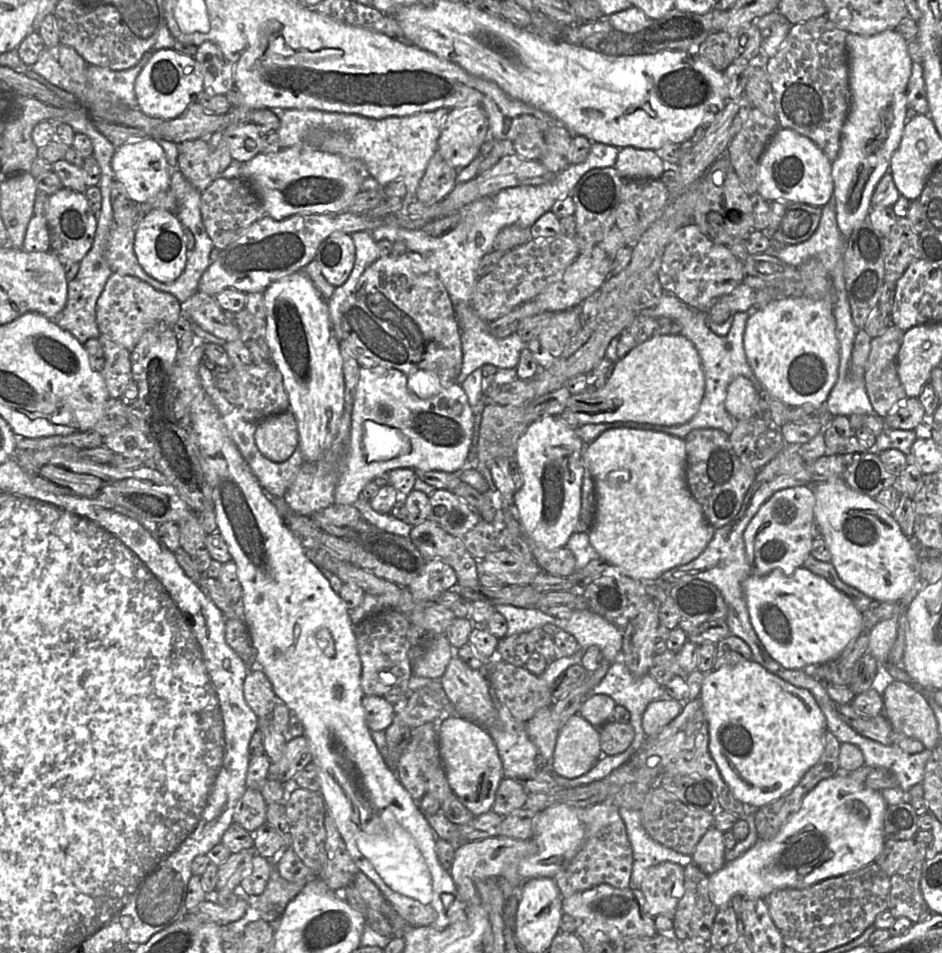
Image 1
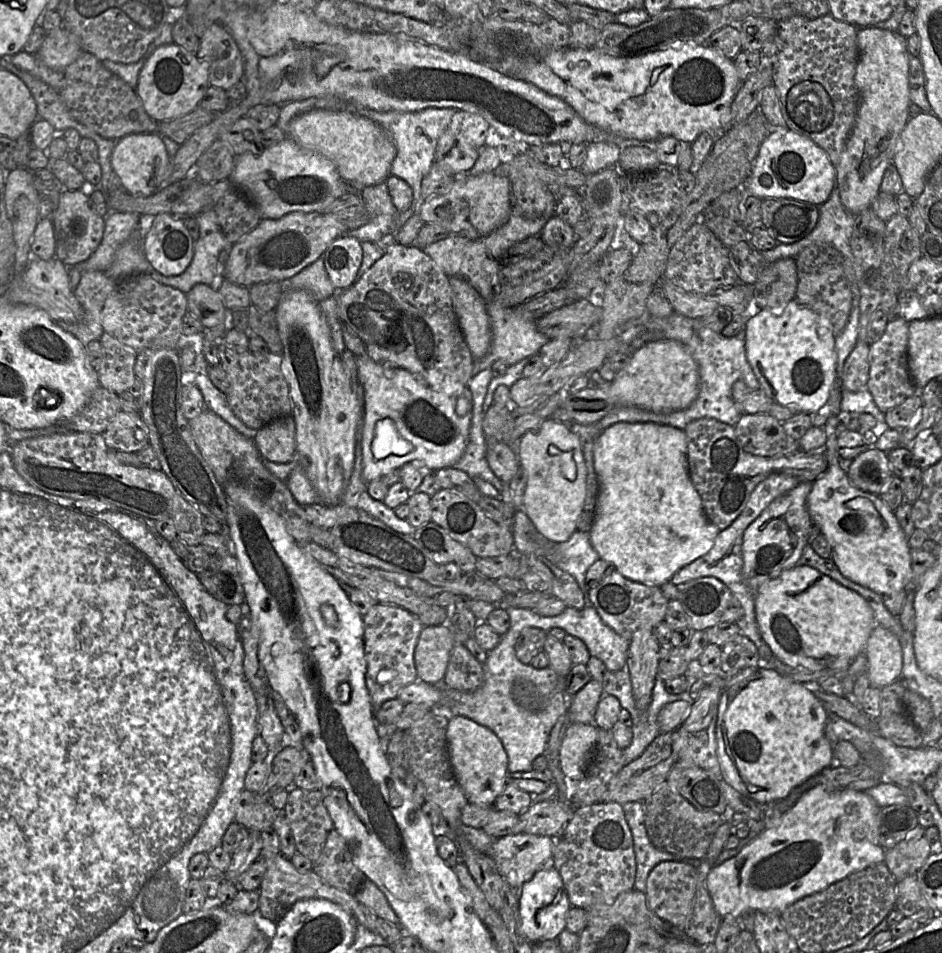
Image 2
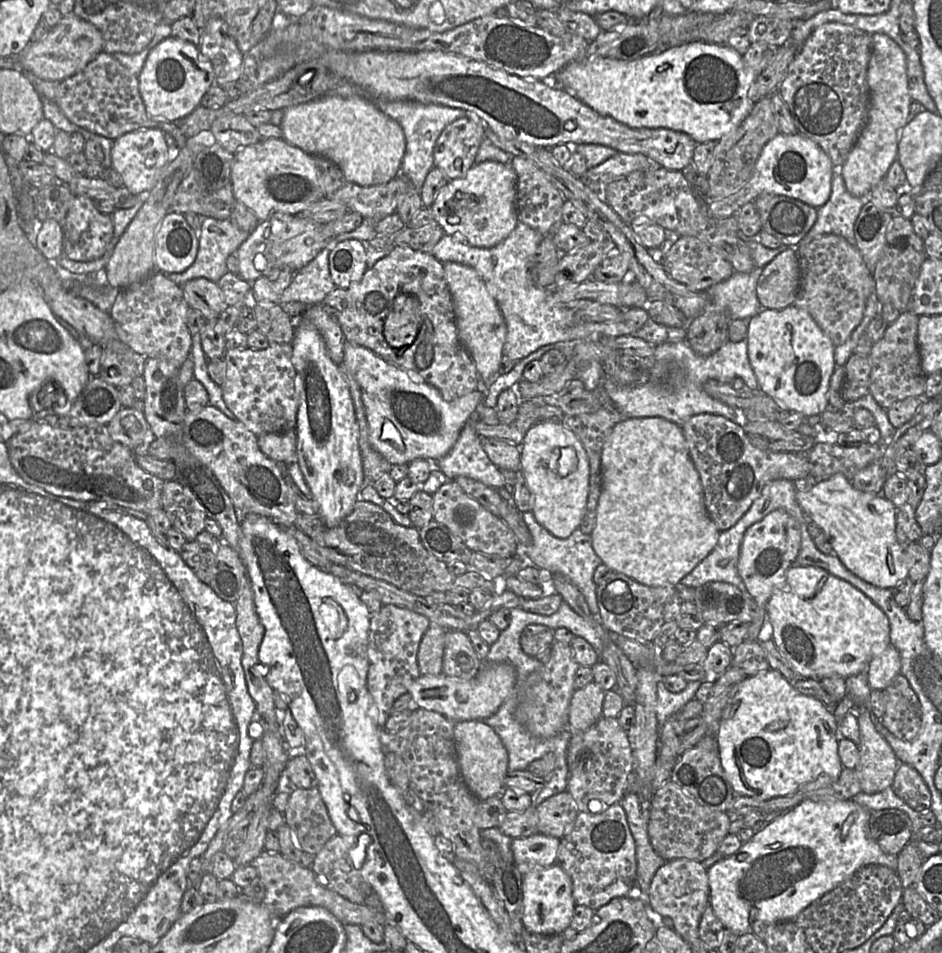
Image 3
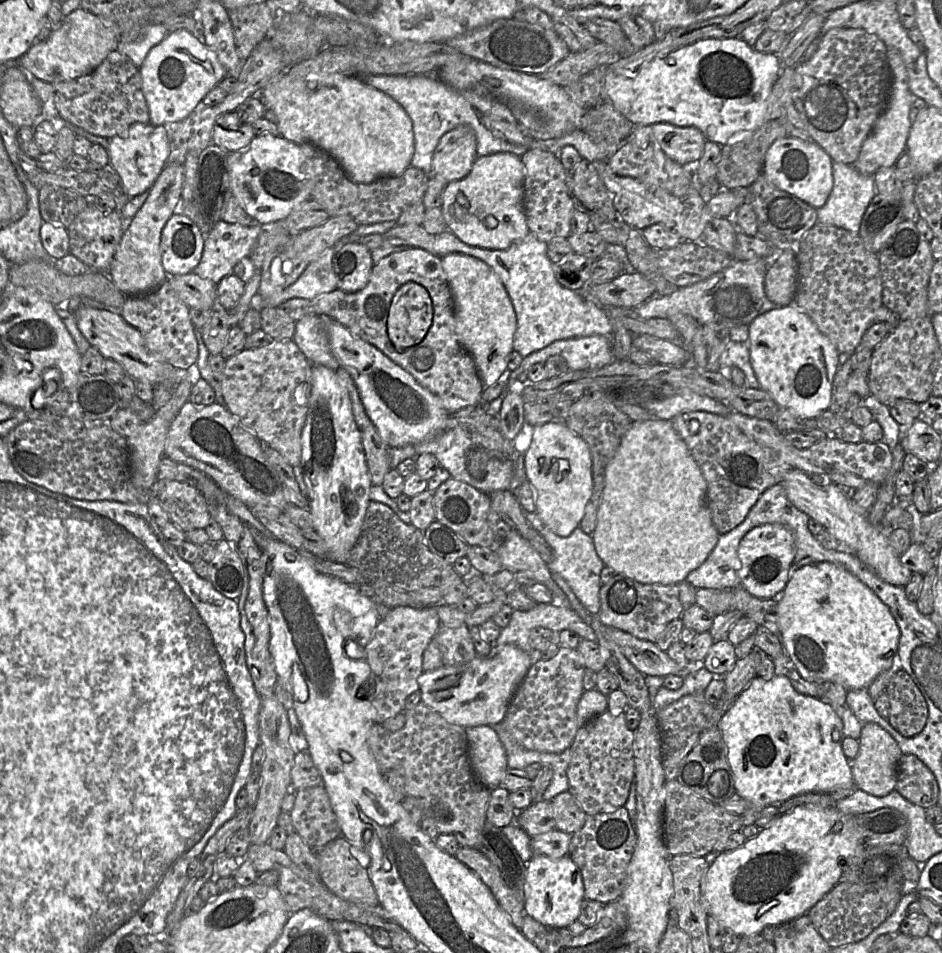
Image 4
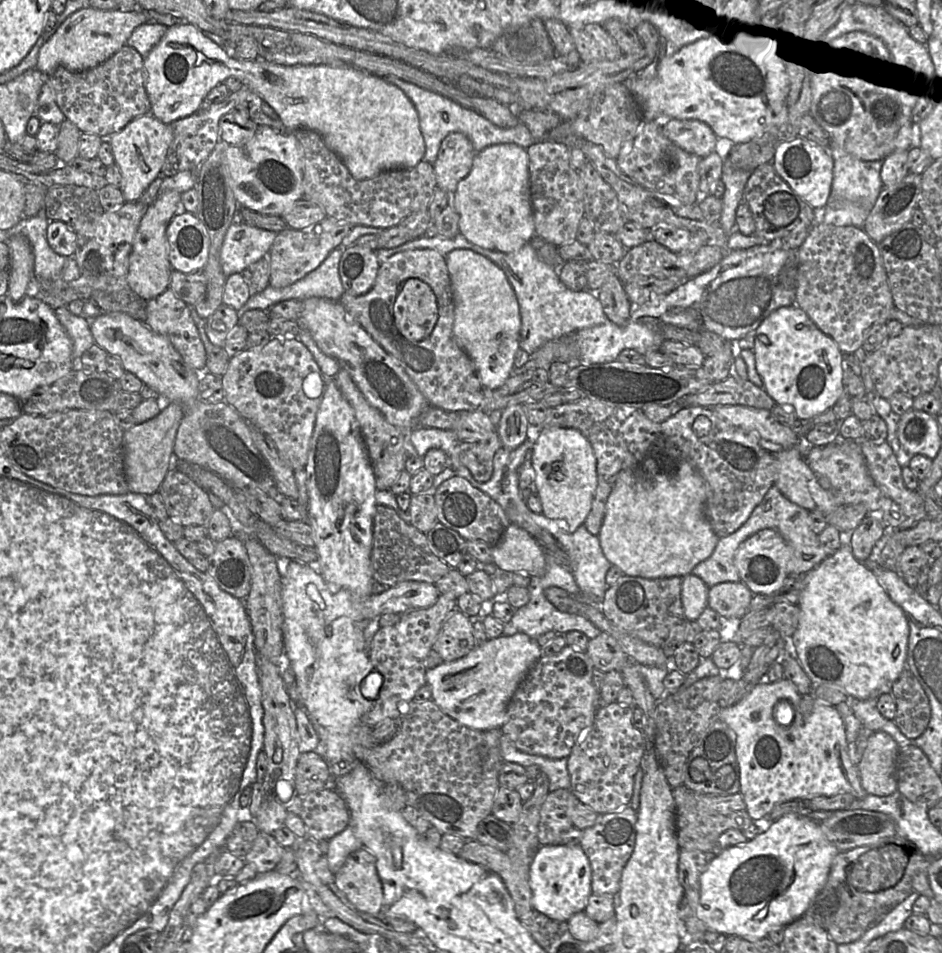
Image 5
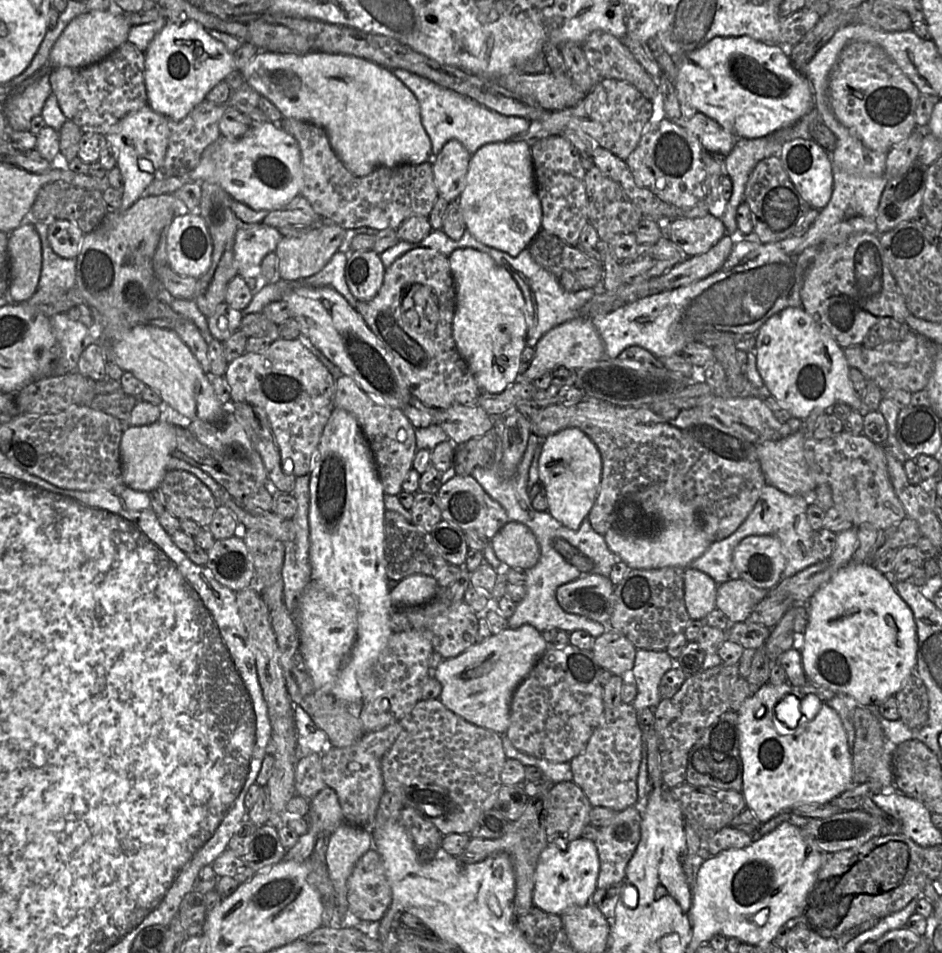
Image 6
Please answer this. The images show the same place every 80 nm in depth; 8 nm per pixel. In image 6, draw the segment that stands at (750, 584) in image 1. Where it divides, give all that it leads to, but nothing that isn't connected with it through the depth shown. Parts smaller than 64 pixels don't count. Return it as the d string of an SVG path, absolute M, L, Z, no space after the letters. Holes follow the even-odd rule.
M854 526L836 536L836 547L828 559L838 566L838 570L807 602L808 624L801 656L805 675L810 682L851 697L862 706L879 706L895 696L916 670L917 631L913 612L895 590L890 575L884 575L866 563L852 563L857 529Z

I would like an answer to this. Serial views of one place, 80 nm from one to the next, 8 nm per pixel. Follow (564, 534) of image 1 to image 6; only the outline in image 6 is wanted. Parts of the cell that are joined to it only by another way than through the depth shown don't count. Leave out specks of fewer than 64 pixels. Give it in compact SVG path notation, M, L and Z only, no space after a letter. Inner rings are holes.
M565 428L540 441L539 480L547 498L548 513L565 527L577 530L587 518L599 491L601 454L594 442L579 428Z

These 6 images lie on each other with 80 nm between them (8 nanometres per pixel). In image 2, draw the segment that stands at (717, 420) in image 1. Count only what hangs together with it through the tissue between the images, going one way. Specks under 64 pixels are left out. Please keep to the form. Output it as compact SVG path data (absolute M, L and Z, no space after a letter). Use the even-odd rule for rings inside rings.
M673 312L668 317L656 317L645 313L637 320L629 321L623 326L624 331L621 332L618 338L625 345L630 345L645 330L662 330L664 339L673 339L686 346L698 367L699 392L695 400L688 407L667 413L657 413L631 406L617 407L598 422L601 430L605 430L618 422L654 422L684 430L689 422L699 418L713 418L734 426L740 419L741 412L740 404L736 403L731 396L733 383L740 379L745 382L750 390L760 389L759 382L746 358L744 329L736 336L725 337L701 326L699 319L689 318L677 312Z

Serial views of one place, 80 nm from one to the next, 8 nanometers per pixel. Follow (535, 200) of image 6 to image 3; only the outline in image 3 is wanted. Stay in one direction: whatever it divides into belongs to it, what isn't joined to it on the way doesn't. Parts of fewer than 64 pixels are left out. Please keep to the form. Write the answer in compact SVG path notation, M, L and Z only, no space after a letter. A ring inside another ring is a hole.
M484 161L474 164L464 177L450 180L429 208L435 223L446 234L458 237L464 243L474 247L491 248L505 240L519 222L516 193L517 175L513 168L510 165L495 161Z

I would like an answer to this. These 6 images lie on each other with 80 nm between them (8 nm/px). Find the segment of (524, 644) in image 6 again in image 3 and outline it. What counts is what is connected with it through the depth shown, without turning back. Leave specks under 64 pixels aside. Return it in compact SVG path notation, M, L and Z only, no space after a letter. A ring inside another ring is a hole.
M507 662L483 663L479 673L472 679L439 675L420 675L409 687L415 707L436 711L453 723L468 720L484 720L495 714L507 697L514 691L517 682L515 667Z

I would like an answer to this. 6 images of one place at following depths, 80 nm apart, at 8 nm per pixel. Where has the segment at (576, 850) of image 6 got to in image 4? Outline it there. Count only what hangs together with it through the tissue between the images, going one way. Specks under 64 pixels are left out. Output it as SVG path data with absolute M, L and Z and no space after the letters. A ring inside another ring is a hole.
M534 855L526 867L525 911L541 924L566 928L577 920L584 898L584 885L581 872L568 856L551 859L544 855Z

